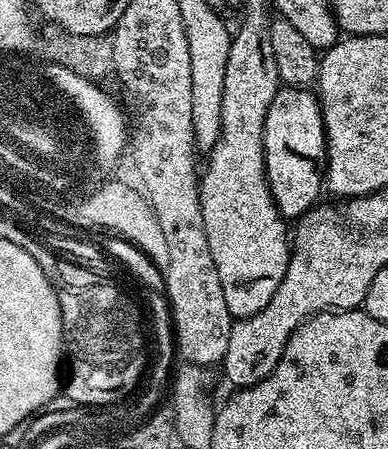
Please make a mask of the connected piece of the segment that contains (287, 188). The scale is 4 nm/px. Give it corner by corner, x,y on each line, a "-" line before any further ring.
287,85
276,92
268,108
262,148
266,156
266,179
270,182
270,191
283,218
297,220
309,210
313,210
319,201
318,193
323,193
324,190
326,129
322,123
322,108
318,105
317,97
309,89

